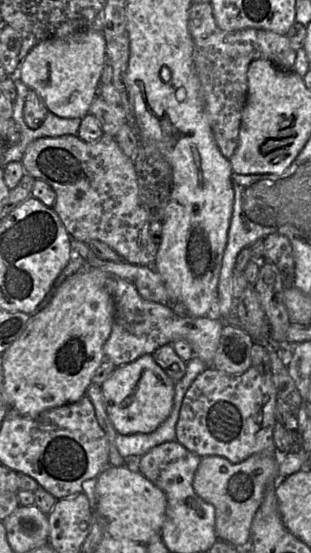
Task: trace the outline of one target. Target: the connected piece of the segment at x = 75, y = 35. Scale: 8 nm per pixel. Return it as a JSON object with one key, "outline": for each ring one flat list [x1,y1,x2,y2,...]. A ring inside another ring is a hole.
{"outline":[[63,23,54,35,33,47,18,68,18,78,34,90,49,112,62,118,83,118,93,99,99,95,100,80,106,63,106,41,101,31,85,29,78,24]]}

